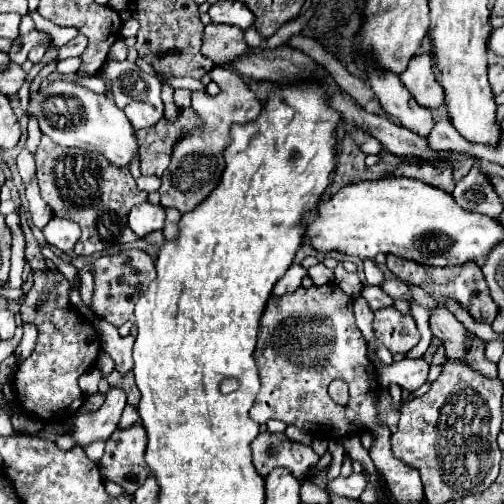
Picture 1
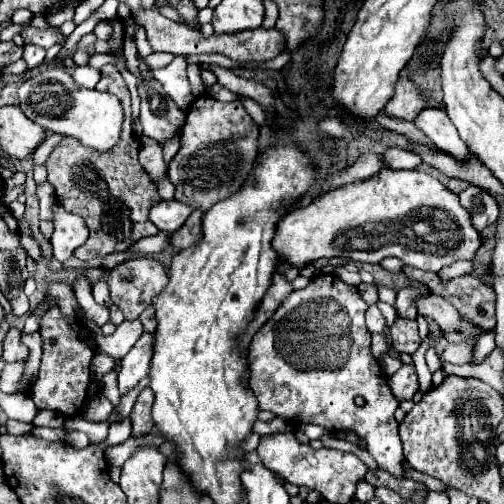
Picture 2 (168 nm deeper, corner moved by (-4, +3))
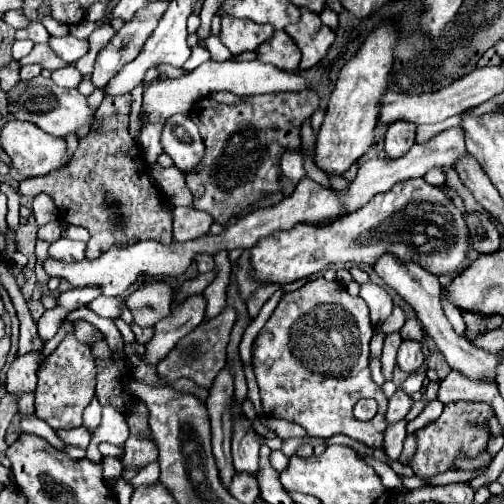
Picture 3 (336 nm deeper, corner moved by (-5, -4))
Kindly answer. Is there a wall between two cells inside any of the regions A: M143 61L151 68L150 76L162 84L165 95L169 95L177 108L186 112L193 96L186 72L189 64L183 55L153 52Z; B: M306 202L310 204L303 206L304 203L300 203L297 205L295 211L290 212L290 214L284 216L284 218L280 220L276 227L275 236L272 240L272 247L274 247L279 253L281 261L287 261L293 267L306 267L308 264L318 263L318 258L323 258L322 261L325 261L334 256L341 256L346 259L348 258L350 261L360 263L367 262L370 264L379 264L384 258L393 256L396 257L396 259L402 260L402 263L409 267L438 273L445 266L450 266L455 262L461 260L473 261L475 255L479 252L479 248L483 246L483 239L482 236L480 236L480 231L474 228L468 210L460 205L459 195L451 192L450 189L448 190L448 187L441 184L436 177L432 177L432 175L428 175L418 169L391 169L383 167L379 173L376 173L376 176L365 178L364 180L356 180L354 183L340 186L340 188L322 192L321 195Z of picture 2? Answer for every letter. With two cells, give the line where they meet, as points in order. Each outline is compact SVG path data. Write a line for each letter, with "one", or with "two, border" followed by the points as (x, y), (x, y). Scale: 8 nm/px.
A: two, border (176, 57), (164, 67), (151, 71)
B: one

